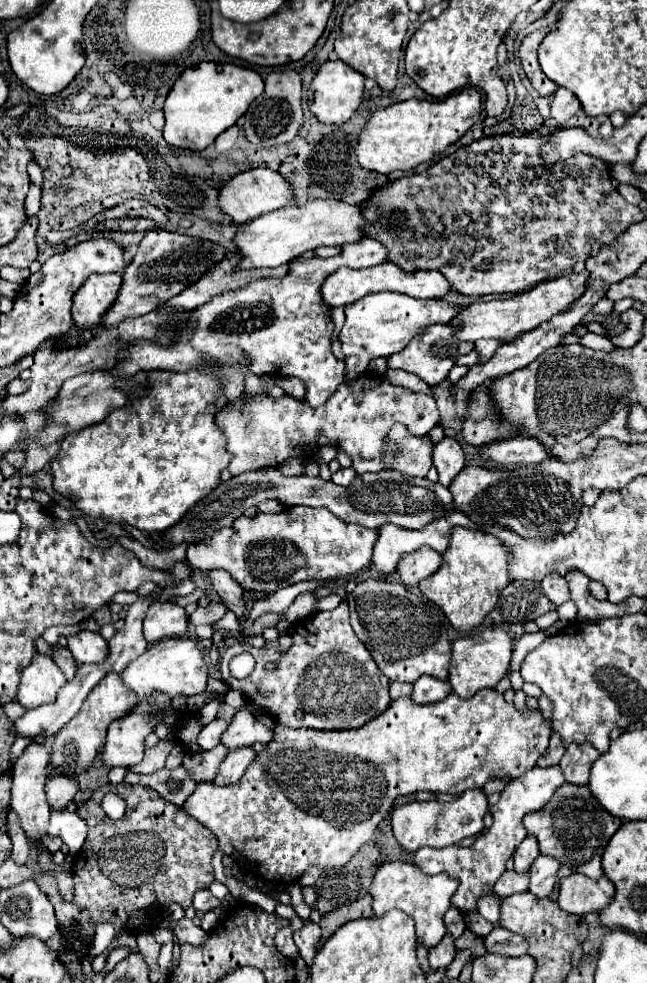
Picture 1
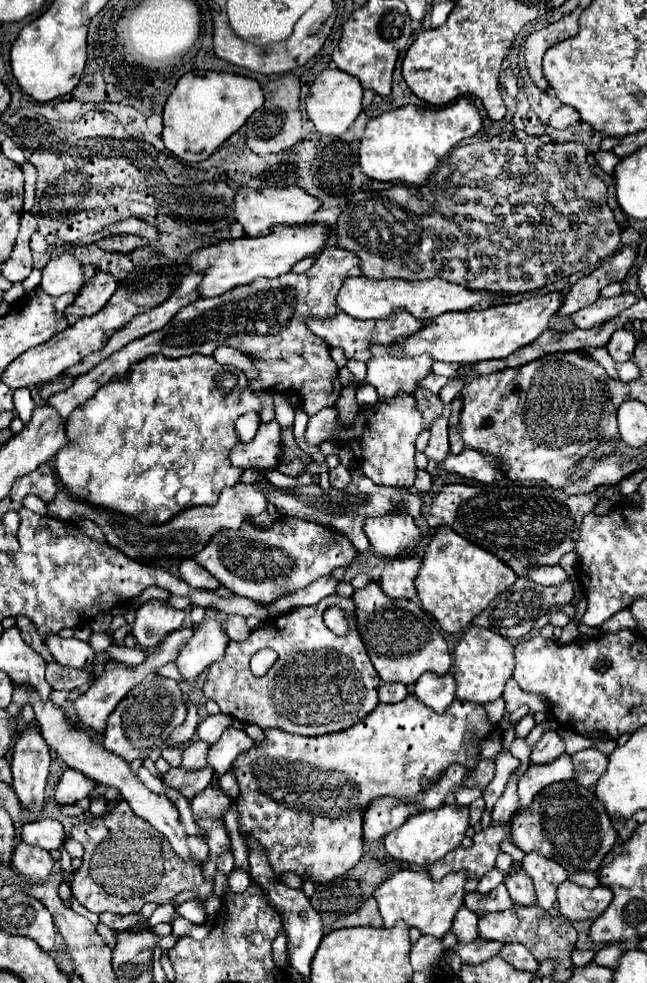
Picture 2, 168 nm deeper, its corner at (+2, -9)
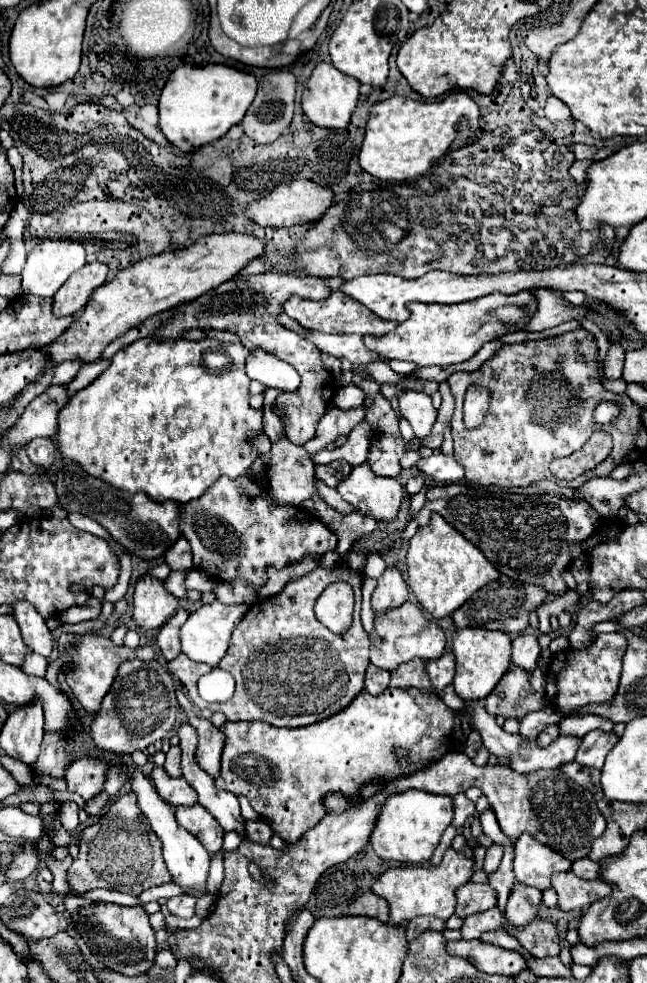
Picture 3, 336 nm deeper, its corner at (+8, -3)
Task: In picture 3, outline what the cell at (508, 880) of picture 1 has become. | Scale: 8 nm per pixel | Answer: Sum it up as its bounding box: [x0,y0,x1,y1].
[457,882,495,918]

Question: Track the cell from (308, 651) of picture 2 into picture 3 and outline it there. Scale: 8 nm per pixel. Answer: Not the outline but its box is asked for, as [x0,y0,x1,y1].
[167,566,371,728]

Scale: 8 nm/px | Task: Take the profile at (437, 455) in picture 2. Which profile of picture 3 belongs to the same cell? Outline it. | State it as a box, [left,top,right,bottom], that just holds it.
[399,392,437,438]

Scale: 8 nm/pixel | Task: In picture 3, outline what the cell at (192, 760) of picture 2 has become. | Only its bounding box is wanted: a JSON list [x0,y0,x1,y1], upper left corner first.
[165,746,181,778]

